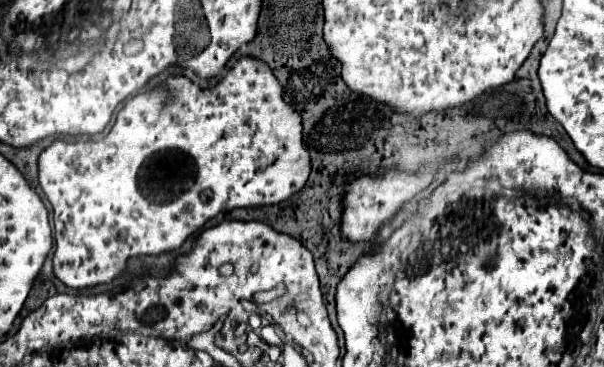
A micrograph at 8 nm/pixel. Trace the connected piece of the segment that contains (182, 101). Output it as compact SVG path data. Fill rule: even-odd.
M242 57L235 62L231 69L226 69L214 89L198 89L194 83L186 77L174 77L168 79L164 87L158 87L150 93L134 95L126 105L120 109L114 127L106 137L100 137L96 141L82 141L68 145L66 141L56 141L46 151L42 151L40 159L40 185L50 199L56 215L54 223L54 239L56 239L56 251L54 251L54 273L56 277L66 283L72 289L82 289L98 283L108 283L114 277L118 277L124 271L124 263L128 257L144 257L144 255L160 255L166 251L172 251L180 247L196 229L200 229L208 219L216 217L224 209L236 209L236 207L254 207L254 205L274 205L280 203L294 193L298 193L310 175L310 155L302 143L302 119L300 113L284 103L282 99L282 87L270 67L266 67L258 59Z

